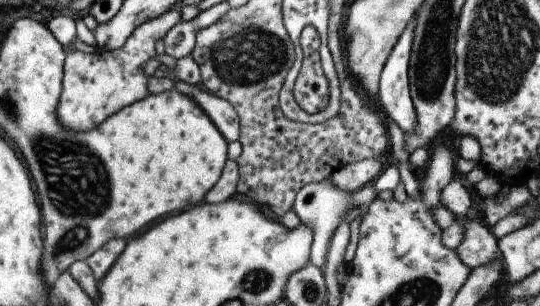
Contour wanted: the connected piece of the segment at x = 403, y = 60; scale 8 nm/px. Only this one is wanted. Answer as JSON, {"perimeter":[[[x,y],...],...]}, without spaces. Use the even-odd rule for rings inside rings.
{"perimeter":[[[412,18],[404,28],[404,32],[400,34],[400,40],[394,44],[382,68],[380,92],[378,92],[382,112],[388,114],[390,120],[394,120],[404,130],[404,134],[416,126],[416,112],[412,106],[410,82],[408,82],[408,64],[410,64],[414,28],[416,20]]]}

